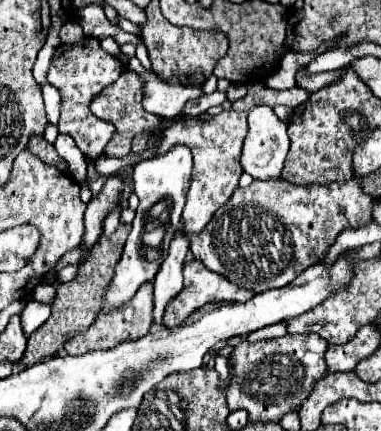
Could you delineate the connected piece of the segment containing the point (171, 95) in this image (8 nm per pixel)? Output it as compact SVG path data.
M121 56L121 62L137 72L145 80L145 94L143 94L143 108L147 112L159 114L163 118L175 118L181 114L181 108L187 100L203 96L203 86L169 86L155 78L153 74L145 72L137 58Z

